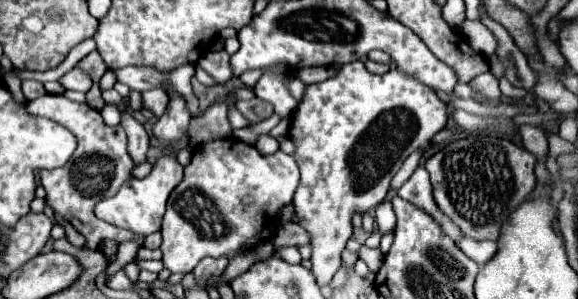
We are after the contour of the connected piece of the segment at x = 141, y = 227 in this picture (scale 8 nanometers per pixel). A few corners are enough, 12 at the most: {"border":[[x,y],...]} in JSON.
{"border":[[174,156],[144,180],[130,178],[96,216],[148,236],[160,230],[166,198],[182,180]]}

